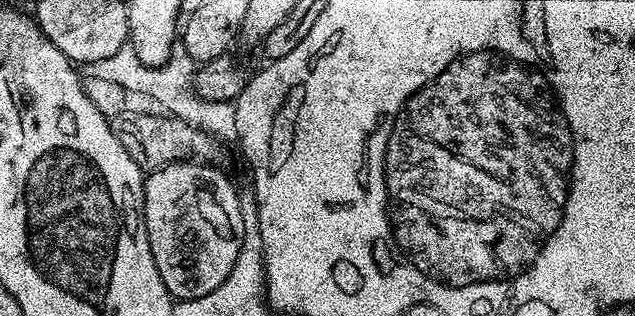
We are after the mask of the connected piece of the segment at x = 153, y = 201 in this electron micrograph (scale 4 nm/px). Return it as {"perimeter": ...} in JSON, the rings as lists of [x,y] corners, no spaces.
{"perimeter":[[[178,160],[175,164],[165,164],[161,168],[152,169],[145,176],[145,225],[147,226],[147,242],[151,242],[151,258],[155,258],[155,266],[159,266],[159,278],[163,278],[163,286],[167,286],[169,295],[177,300],[203,298],[203,294],[211,294],[211,290],[223,286],[223,282],[235,266],[235,258],[239,258],[239,246],[243,246],[243,214],[239,188],[236,188],[219,169],[213,167],[217,166],[209,162]]]}

